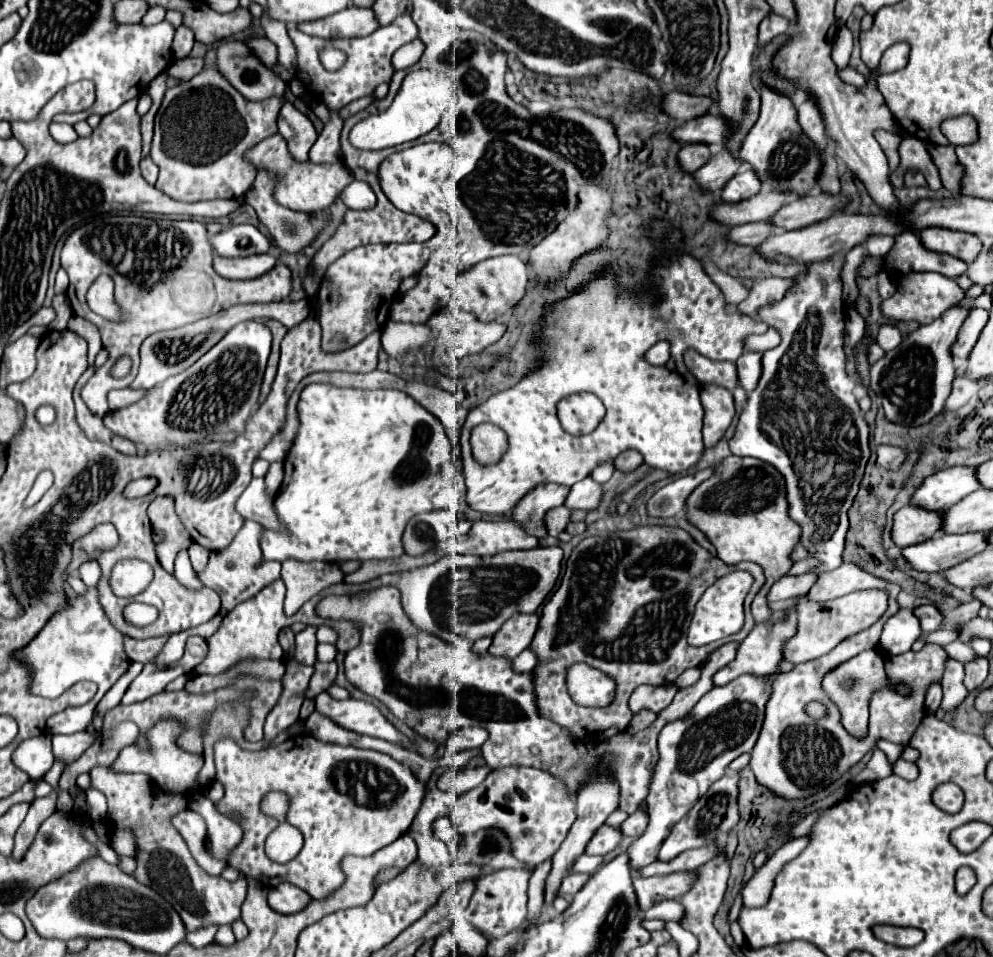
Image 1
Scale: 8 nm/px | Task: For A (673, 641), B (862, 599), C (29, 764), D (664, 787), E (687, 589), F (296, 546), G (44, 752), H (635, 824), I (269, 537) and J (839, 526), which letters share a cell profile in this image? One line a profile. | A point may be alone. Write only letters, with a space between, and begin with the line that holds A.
A E
B
C G
D
F I
H
J

